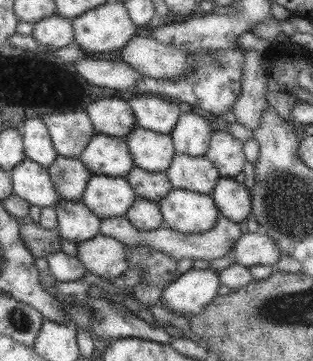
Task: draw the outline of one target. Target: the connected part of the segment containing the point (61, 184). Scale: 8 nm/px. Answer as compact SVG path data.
M58 155L46 168L51 183L61 199L79 202L91 174L81 160Z

